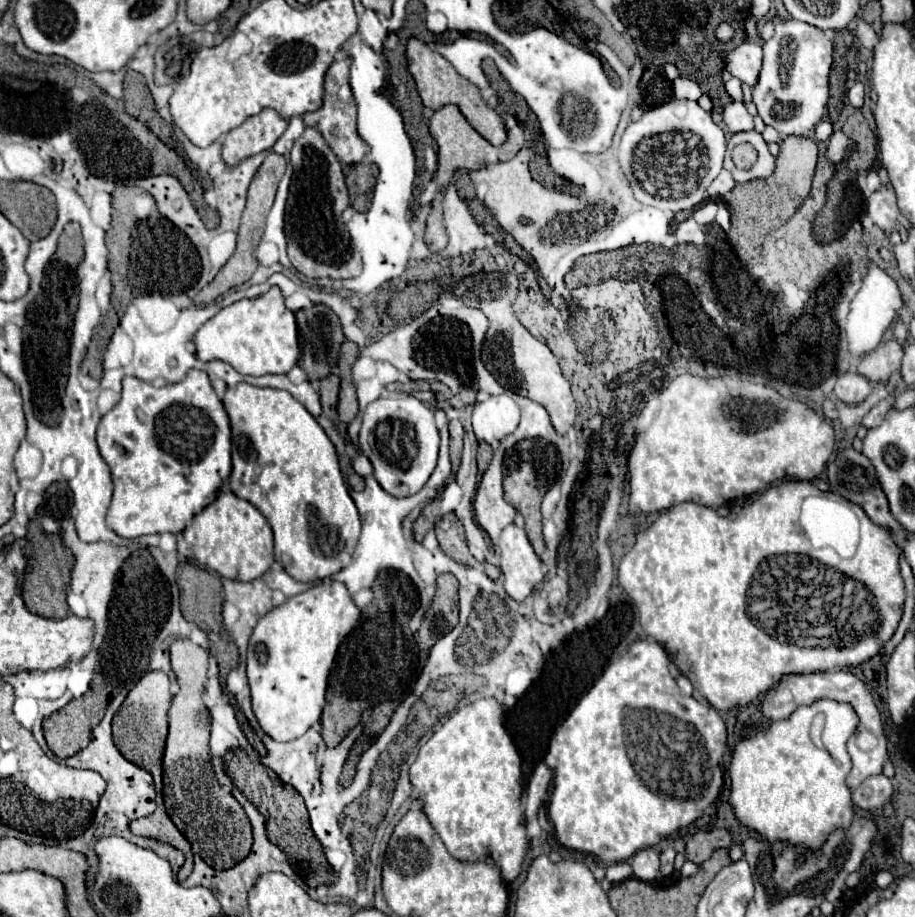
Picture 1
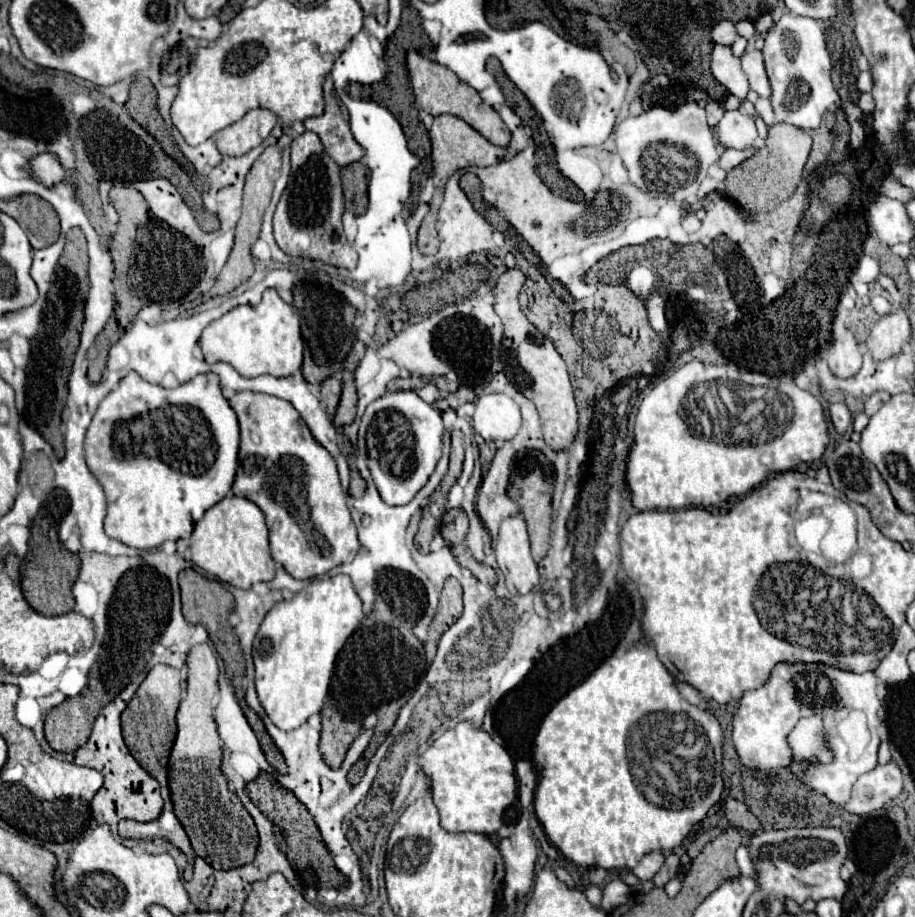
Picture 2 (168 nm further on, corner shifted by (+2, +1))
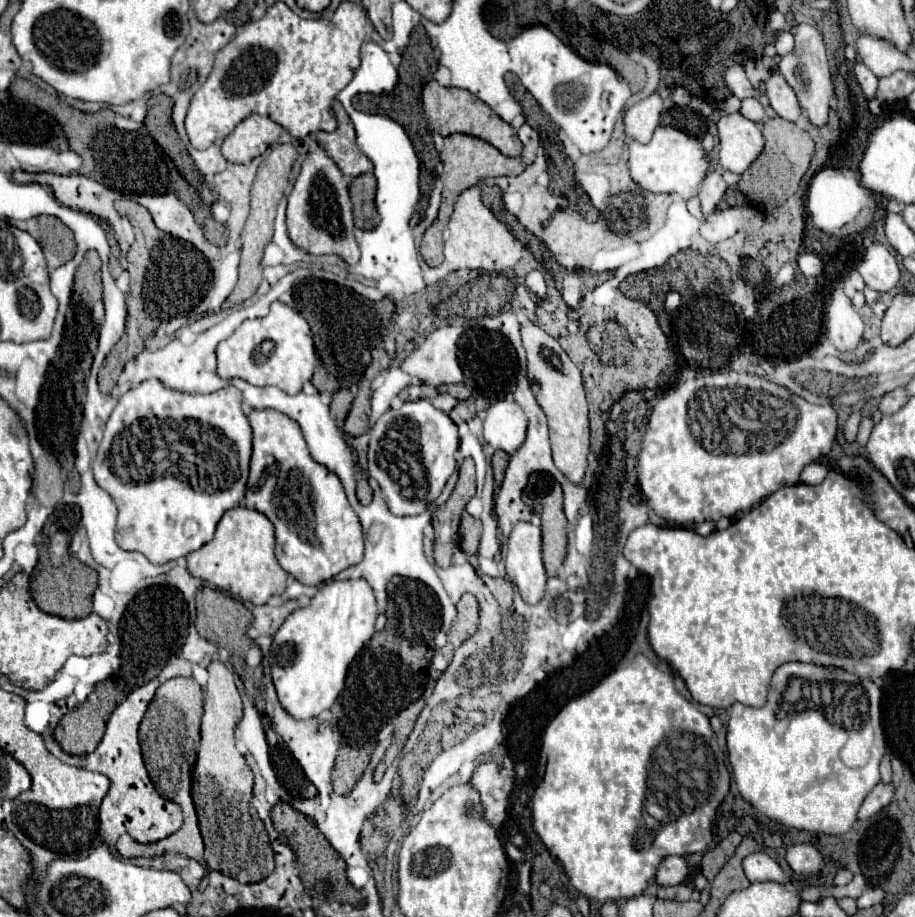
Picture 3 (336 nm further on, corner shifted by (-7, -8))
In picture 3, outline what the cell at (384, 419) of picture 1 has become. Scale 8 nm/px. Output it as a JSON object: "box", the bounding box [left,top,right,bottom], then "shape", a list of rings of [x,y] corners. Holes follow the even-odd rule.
{"box":[370,399,458,517],"shape":[[[428,399],[408,401],[400,409],[386,411],[376,421],[376,425],[370,429],[370,447],[376,451],[378,471],[374,473],[374,477],[382,487],[388,509],[398,517],[420,515],[438,499],[446,481],[456,471],[454,453],[458,451],[458,427],[444,411],[438,411]]]}

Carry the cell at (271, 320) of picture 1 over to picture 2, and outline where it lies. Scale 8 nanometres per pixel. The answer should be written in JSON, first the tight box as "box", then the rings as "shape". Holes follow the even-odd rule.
{"box":[201,290,303,378],"shape":[[[265,290],[259,304],[235,306],[221,318],[213,320],[201,334],[201,350],[209,364],[227,362],[241,376],[255,378],[261,374],[271,376],[291,376],[301,368],[303,360],[303,340],[299,330],[299,316],[295,308],[281,300],[277,290]]]}

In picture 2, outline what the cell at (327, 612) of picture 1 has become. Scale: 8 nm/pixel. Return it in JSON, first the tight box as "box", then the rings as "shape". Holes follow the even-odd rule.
{"box":[253,568,363,730],"shape":[[[335,568],[324,576],[313,578],[309,586],[297,592],[291,600],[281,600],[267,612],[253,640],[255,690],[263,710],[279,730],[295,730],[301,724],[305,724],[309,716],[319,714],[329,690],[329,680],[337,652],[341,650],[341,646],[353,634],[353,630],[359,626],[361,620],[363,620],[363,604],[357,592],[353,590],[351,578],[347,578],[345,574],[335,574]]]}

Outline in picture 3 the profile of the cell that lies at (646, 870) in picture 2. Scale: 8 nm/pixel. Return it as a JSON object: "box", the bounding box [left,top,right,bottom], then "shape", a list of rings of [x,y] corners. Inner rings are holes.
{"box":[656,857,688,885],"shape":[[[668,857],[658,867],[656,883],[658,885],[680,885],[688,877],[688,863],[684,857]]]}

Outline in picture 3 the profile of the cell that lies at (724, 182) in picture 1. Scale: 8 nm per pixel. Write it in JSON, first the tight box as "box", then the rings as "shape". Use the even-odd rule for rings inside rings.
{"box":[698,171,728,215],"shape":[[[708,171],[706,179],[702,181],[702,187],[698,191],[698,197],[700,197],[700,203],[702,203],[702,213],[704,215],[710,215],[716,209],[716,205],[722,199],[722,195],[726,193],[726,189],[728,189],[728,185],[722,179],[722,175],[716,173],[716,171]]]}

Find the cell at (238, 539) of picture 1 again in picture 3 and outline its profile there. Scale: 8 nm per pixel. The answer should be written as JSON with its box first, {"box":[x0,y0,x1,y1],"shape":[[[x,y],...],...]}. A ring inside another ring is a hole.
{"box":[188,507,288,605],"shape":[[[234,507],[224,513],[220,519],[214,539],[206,545],[202,545],[198,551],[192,551],[188,557],[188,571],[194,577],[200,577],[212,585],[216,585],[222,591],[228,591],[232,597],[250,601],[254,605],[264,605],[272,595],[280,595],[286,587],[288,573],[280,567],[280,563],[274,557],[274,527],[266,515],[260,515],[258,511],[252,511],[248,507]]]}

